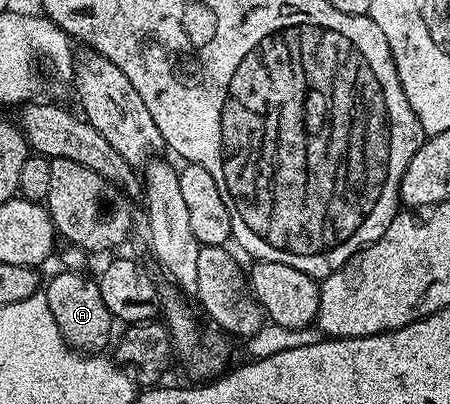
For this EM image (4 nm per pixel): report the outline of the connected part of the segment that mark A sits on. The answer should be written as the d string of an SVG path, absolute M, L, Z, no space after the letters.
M58 271L52 281L43 285L42 291L46 302L50 302L50 314L54 314L58 330L64 343L74 350L86 354L99 353L108 344L108 335L112 332L114 317L106 310L102 299L102 290L95 279L83 272Z

